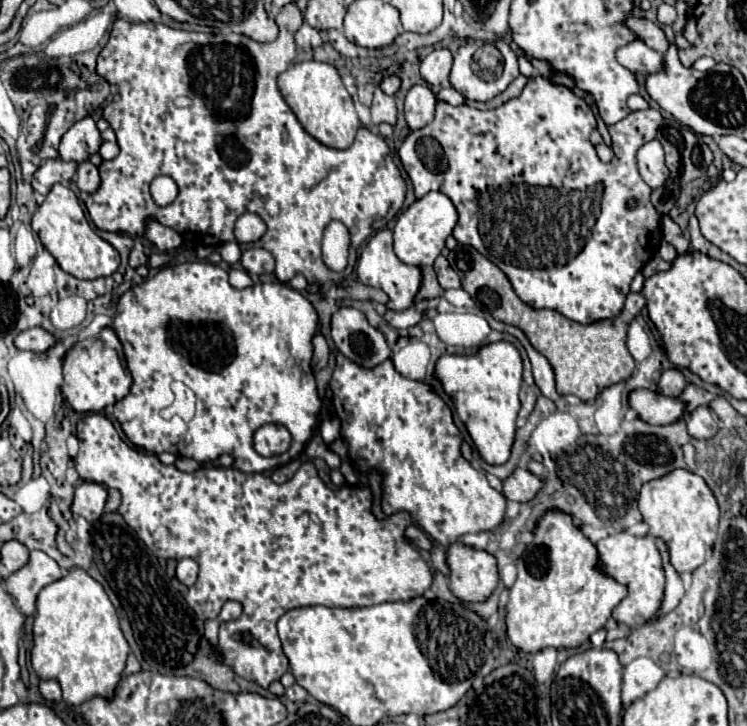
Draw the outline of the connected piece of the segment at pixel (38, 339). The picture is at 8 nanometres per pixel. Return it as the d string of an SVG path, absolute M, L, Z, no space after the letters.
M29 328L23 330L17 338L15 338L15 346L19 350L31 350L31 352L45 352L55 344L55 338L45 332L43 328Z

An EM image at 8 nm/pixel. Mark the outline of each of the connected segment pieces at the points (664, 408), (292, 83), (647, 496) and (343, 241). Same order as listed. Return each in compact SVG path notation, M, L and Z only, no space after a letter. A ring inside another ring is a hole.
M633 390L629 392L629 406L639 414L641 420L649 424L671 424L681 418L683 402L661 396L653 390Z
M299 62L291 64L279 78L277 78L279 90L301 122L301 126L321 144L329 148L349 148L355 140L355 134L359 130L359 116L357 116L356 106L353 106L353 100L343 86L337 70L333 64L327 62Z
M675 468L657 480L645 482L639 492L639 510L643 520L649 524L649 534L667 542L671 564L677 572L693 572L705 562L717 536L719 506L701 476L685 468Z
M333 220L323 234L323 260L325 264L341 272L347 266L347 250L349 250L349 232L345 224ZM341 264L341 266L339 266Z

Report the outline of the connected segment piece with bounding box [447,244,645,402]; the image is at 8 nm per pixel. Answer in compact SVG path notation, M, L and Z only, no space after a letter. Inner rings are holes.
M457 244L457 248L449 252L447 260L451 268L459 274L463 288L471 294L471 298L479 306L491 312L495 320L521 328L529 338L529 342L533 344L533 348L537 348L537 352L541 352L549 360L549 364L555 370L557 392L575 394L585 402L593 402L603 388L627 380L635 370L635 360L625 346L625 338L627 338L629 322L645 306L643 294L631 292L617 318L583 326L579 322L565 318L555 310L547 310L547 308L535 310L529 304L525 304L515 294L509 278L493 262L489 262L483 254L479 254L473 246Z

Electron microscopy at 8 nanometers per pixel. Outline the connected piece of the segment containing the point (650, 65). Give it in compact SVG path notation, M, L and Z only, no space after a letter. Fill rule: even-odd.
M637 38L617 50L617 60L627 70L641 72L641 74L657 72L663 66L663 56L659 52L651 50L647 44L643 44Z

